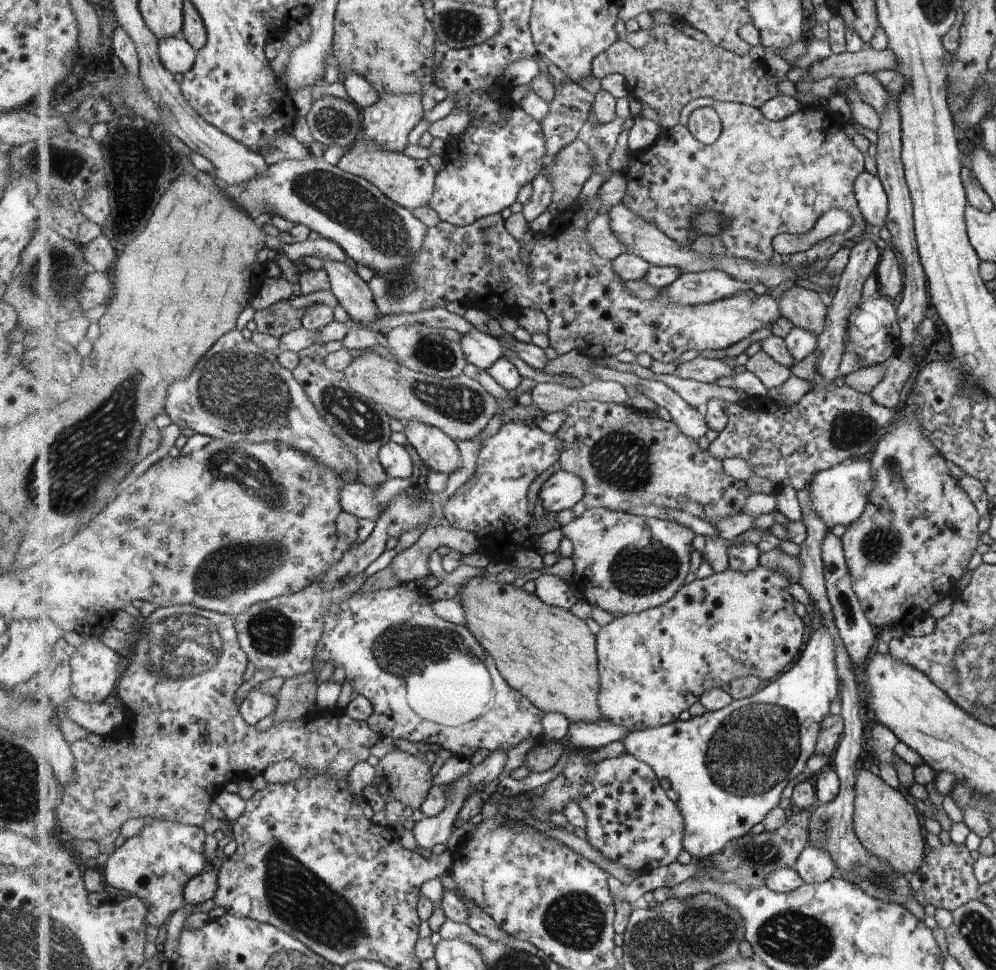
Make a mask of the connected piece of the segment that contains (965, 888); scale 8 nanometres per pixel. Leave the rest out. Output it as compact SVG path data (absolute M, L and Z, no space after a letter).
M950 841L938 848L929 848L926 858L917 871L909 874L909 884L915 900L922 906L931 904L937 909L951 912L958 906L969 901L975 901L978 888L976 878L973 878L973 858L969 856L965 845L957 845Z

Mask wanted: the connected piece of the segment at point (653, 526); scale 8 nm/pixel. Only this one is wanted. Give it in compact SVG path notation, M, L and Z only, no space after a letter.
M593 507L587 508L580 517L563 526L562 531L573 544L571 559L575 564L575 582L583 591L584 600L610 613L639 614L669 602L682 590L691 572L689 568L695 552L693 540L696 534L690 527L676 521Z

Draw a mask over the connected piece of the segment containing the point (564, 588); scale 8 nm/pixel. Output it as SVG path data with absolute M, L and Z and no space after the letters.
M542 574L535 580L535 592L548 605L571 610L577 604L577 596L571 592L568 581L554 574Z

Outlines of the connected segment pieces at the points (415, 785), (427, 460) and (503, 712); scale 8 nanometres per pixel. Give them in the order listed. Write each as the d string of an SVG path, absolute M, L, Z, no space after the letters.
M400 750L379 760L373 786L389 802L399 800L410 810L419 810L433 786L431 764Z
M419 421L405 422L405 434L418 456L431 470L453 474L461 468L461 452L457 442L437 427Z
M400 584L386 590L354 593L344 601L333 604L324 620L326 625L316 649L318 666L315 668L320 670L323 663L329 661L333 661L336 667L343 666L347 679L354 684L356 695L363 695L371 702L373 713L367 721L381 738L438 744L461 758L471 758L483 748L491 753L506 752L529 738L534 745L545 742L541 722L546 712L522 692L509 686L503 675L499 674L487 648L483 648L483 644L469 632L469 627L443 620L434 611L433 603L423 598L423 592L421 588L409 590L406 584Z

